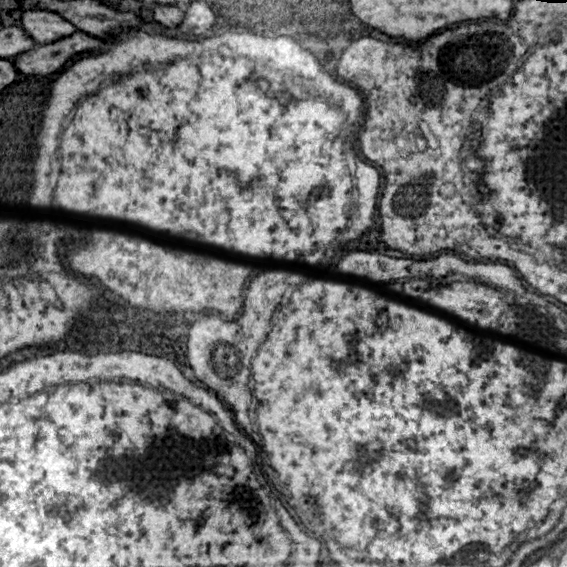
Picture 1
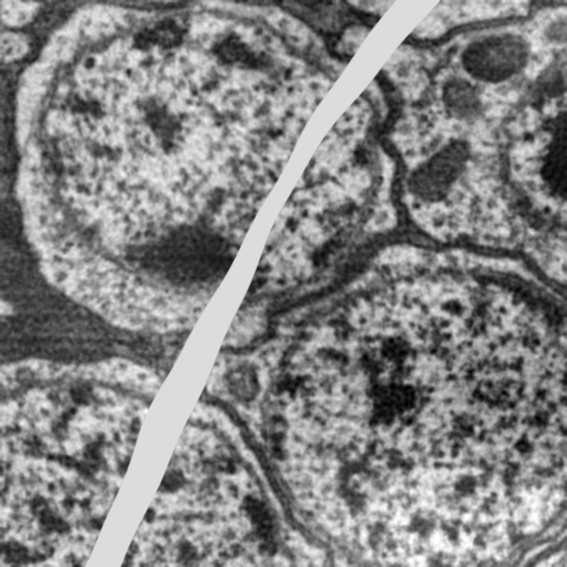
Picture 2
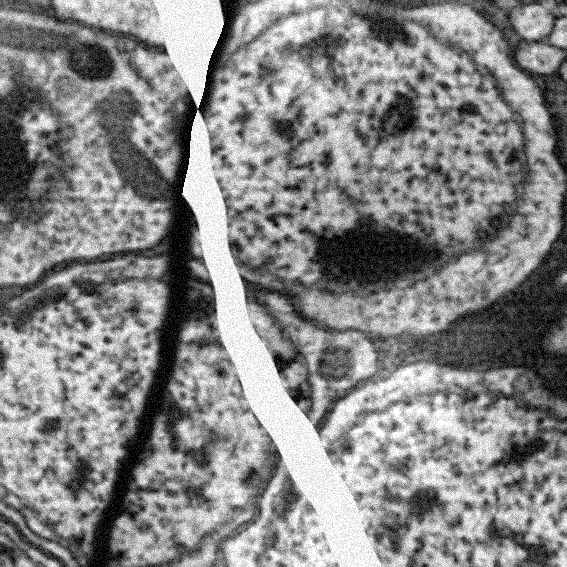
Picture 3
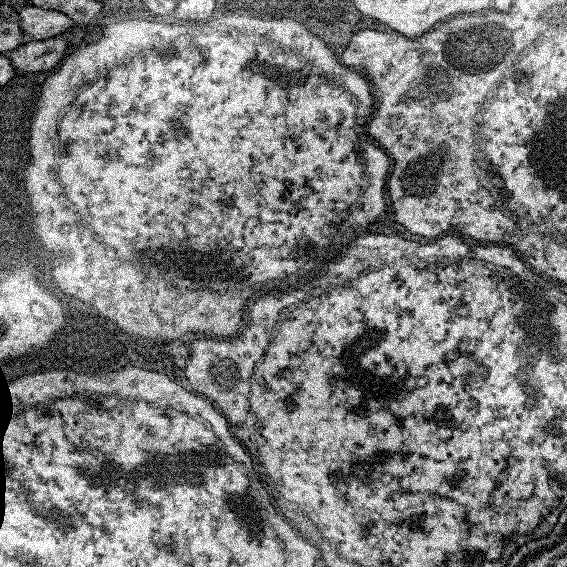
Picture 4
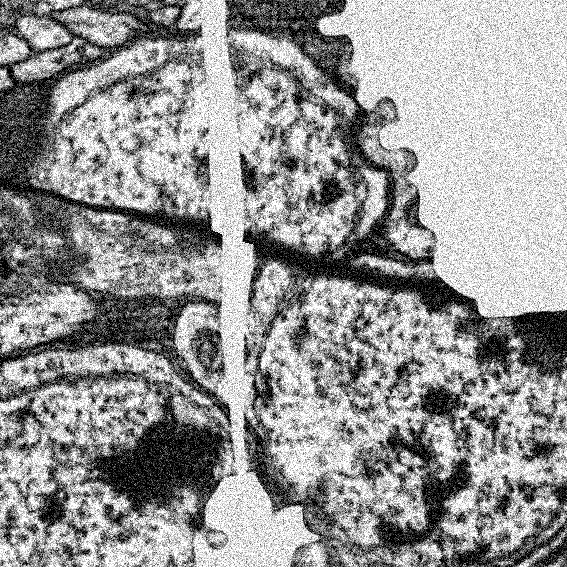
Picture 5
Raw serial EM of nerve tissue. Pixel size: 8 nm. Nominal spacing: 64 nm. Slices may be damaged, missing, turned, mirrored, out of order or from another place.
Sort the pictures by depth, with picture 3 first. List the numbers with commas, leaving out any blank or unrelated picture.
3, 2, 4, 1, 5

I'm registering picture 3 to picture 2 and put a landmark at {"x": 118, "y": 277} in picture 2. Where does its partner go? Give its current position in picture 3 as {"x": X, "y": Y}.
{"x": 446, "y": 274}

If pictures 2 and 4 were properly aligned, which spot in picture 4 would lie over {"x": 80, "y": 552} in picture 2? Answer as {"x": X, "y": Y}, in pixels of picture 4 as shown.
{"x": 93, "y": 560}

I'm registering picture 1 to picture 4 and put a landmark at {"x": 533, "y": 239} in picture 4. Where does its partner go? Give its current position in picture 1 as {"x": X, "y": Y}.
{"x": 528, "y": 257}

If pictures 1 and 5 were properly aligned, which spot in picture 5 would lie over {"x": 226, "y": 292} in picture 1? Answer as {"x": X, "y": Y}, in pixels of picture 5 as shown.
{"x": 213, "y": 283}

